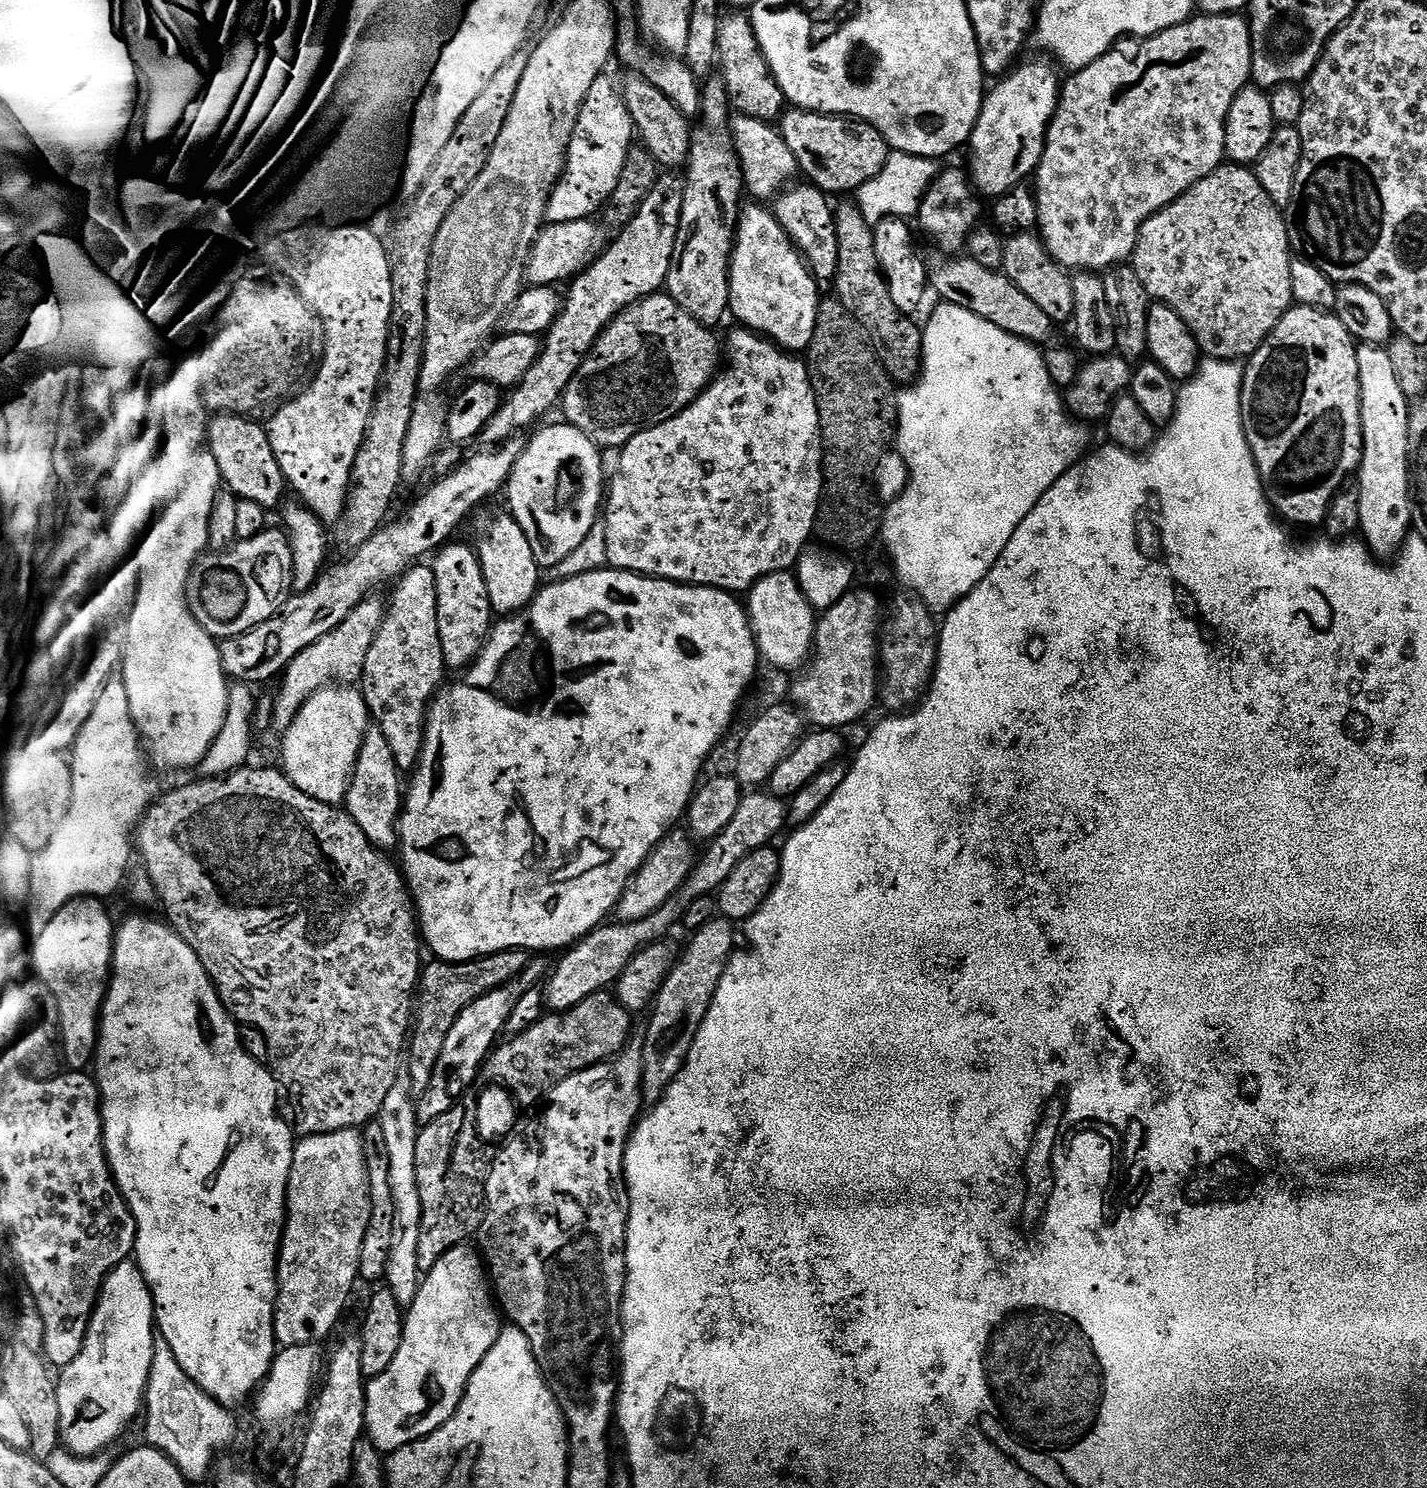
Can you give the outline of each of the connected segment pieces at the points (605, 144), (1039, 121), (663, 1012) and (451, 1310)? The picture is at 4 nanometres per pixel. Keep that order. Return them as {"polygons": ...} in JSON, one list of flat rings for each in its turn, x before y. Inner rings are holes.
{"polygons":[[[610,76,596,80,584,111,580,114,578,125,584,144,578,154,581,162,575,164,565,175,564,185,553,189,551,202,548,205,549,219,553,223,587,220,595,217,603,205,609,203,613,193,623,177,630,160,630,146,636,138,635,124,625,97,618,91]],[[1044,60,1023,64,993,83,996,84,993,88,991,85,987,89,976,129,972,132,970,175,973,184,985,197,1002,197,1011,188,1021,187,1027,181,1024,179,1027,176,1029,179,1035,173,1044,153,1048,128,1060,105,1062,79,1056,73,1057,65,1047,64]],[[715,917,716,920,704,925,681,951,680,959,666,978,656,1003,650,1009,648,1034,642,1051,644,1054,644,1091,642,1100,645,1105,656,1104,666,1094,668,1087,678,1078,678,1074,688,1061,694,1038,714,1002,714,994,726,974,728,964,737,951,736,928,731,920]],[[472,1246,452,1248,423,1277,420,1293,406,1312,404,1341,390,1366,382,1374,367,1381,366,1402,367,1439,373,1440,381,1453,397,1452,402,1446,434,1434,460,1408,474,1370,490,1354,498,1342,502,1327,502,1313,490,1287,490,1277,481,1253]]]}

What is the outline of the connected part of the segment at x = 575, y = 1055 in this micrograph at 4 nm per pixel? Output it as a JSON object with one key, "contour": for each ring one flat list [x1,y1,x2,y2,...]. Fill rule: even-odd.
{"contour":[[611,991,596,992,570,1010,546,1014,520,1036,511,1037,507,1041,509,1044,501,1043,495,1052,500,1055,500,1060,512,1062,514,1058,518,1058,516,1066,532,1066,540,1072,548,1072,550,1076,554,1076,552,1080,561,1082,582,1070,620,1055,629,1047,628,1035,632,1032,632,1020,633,1013,622,1007]]}

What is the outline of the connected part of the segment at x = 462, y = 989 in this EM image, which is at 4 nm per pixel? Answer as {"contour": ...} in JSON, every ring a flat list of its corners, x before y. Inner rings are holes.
{"contour":[[527,951,495,952,493,956,482,956,479,960,470,960,467,964,449,964,432,962,423,969,418,985,418,1013,414,1018,414,1033,410,1044,410,1073,417,1093,424,1093,430,1078,436,1069,438,1058,442,1055,442,1046,462,1010,470,1006,487,992,508,984,514,977,528,967,530,956]]}

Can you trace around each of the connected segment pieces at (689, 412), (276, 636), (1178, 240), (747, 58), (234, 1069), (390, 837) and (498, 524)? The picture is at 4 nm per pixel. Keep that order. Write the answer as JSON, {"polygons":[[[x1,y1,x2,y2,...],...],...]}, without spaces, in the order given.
{"polygons":[[[743,326,729,338,732,347,732,369,717,375,701,392,693,404,674,418,653,428,642,430,624,445,620,456,620,473,611,477,610,491,606,496,606,520,608,532,603,535,608,546,606,560,611,567,622,572,639,572,642,576,654,576,657,580,674,580,678,584,694,584,709,588,722,588,733,594,744,594,763,576,795,569,800,555,809,547,808,540,818,528,822,501,826,495,824,483,824,431,820,425,820,401,809,365,799,355,780,347,779,344]],[[511,439,507,443,503,445,499,445,497,448,491,450,484,450,488,452,484,452,482,454,478,454,472,457,466,464,460,465,450,476,442,479,440,482,436,483,426,494,422,497,410,510,409,514,406,515,403,520,398,520,396,522,391,521,387,523,384,527,380,528,379,531,375,532,370,539,364,544,359,545,355,552,356,554,346,563,340,565,338,568,334,569,332,572,331,570,325,571,319,579,316,580,316,584,311,588,308,592,301,592,293,595,283,612,275,617,273,620,268,620,262,626,258,626,254,630,250,630,246,634,242,634,241,636,235,636,234,638,230,638,229,640,223,641,220,644,220,657,224,662,224,671,227,673,229,677,233,681,239,682,241,685,244,686,257,686,256,684,264,684,267,680,272,680,279,677,284,669,287,668,290,661,298,656,304,649,308,649,310,646,314,644,314,642,320,641,322,638,326,636,326,634,330,634,333,630,337,629,338,626,342,624,353,613,354,609,358,607,363,601,369,599,375,592,374,590,378,589,380,586,384,585,386,582,394,579,399,579,403,577,404,573,408,571,411,567,413,567,416,563,419,563,421,560,420,558,424,557,426,554,435,553,438,549,442,548,444,544,449,543,453,536,452,534,457,530,458,526,463,522,464,518,480,503,484,500,488,499,490,496,503,491,503,488,507,485,507,481,512,475,512,470,517,465,520,460,521,455,523,454,523,443,518,441,517,439]],[[1228,162,1142,226,1131,267,1142,278,1149,297,1170,306,1186,322,1205,357,1233,362,1251,358,1293,307,1290,270,1294,256,1288,253,1284,216,1266,190,1262,190,1255,171]],[[744,14,732,15,736,16,729,20,721,19,718,24,718,60,724,63,725,77,730,83,731,91,735,99,736,96,740,99,747,115,769,122,779,121,786,111,786,97,777,73,760,43,757,30,752,27,751,19]],[[132,916,124,925,119,925,116,936,116,946,114,949,114,977,110,984,110,993,105,1001,106,1019,102,1024,102,1047,98,1052,98,1064,100,1060,100,1076,98,1083,101,1089,103,1103,106,1107,106,1151,109,1161,112,1165,112,1175,115,1176,120,1191,124,1193,130,1209,131,1219,134,1221,135,1231,138,1233,138,1263,140,1269,144,1272,149,1285,152,1289,152,1299,156,1301,158,1309,158,1332,161,1337,171,1345,174,1350,174,1356,186,1370,186,1374,203,1392,210,1394,225,1408,233,1410,239,1409,239,1404,244,1404,250,1397,268,1380,278,1357,278,1337,276,1335,277,1325,277,1305,278,1305,278,1265,280,1263,280,1244,284,1241,284,1225,288,1222,288,1183,294,1166,294,1154,296,1153,297,1141,292,1140,294,1128,291,1123,288,1124,280,1117,280,1112,276,1107,280,1104,282,1097,282,1088,278,1083,277,1077,273,1075,267,1067,264,1068,244,1049,244,1044,240,1041,241,1025,237,1023,231,1012,224,1005,224,999,220,996,220,991,216,988,215,982,208,976,204,964,198,958,195,950,184,941,179,932,172,927,171,923,163,919,155,920,152,916]],[[379,730,369,731,364,737,364,749,360,752,360,761,356,764,356,773,352,776,352,786,348,791,346,811,358,822,362,834,375,848,389,850,397,847,401,839,399,826,406,801,406,788,400,785,402,769,394,758,390,742]],[[510,514,500,516,488,528,488,537,478,544,478,555,486,588,490,594,492,611,497,617,507,618,524,611,542,587,542,569,534,558,530,538]]]}

